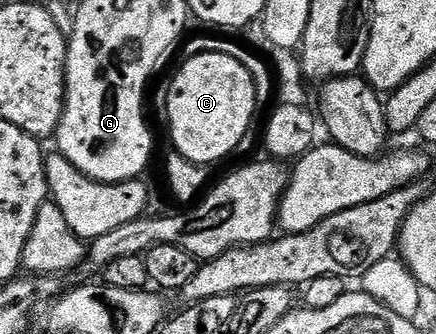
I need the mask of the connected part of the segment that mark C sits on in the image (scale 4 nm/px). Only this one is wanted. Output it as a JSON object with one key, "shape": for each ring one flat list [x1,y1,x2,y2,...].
{"shape":[[218,52,193,56,180,66,165,104,172,147,191,162,213,166,216,160,231,155,240,146,253,115,258,115,255,82,235,58]]}

